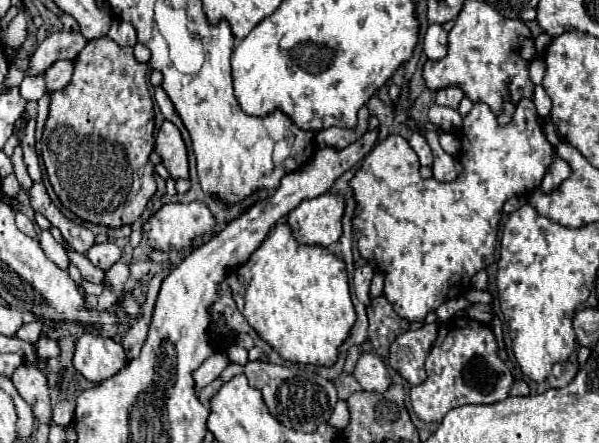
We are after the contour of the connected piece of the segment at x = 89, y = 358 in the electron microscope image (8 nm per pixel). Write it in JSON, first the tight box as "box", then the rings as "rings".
{"box":[74,331,126,383],"rings":[[[84,331],[76,343],[74,367],[88,381],[100,383],[126,367],[126,355],[120,343],[108,337],[94,337],[92,331]]]}

